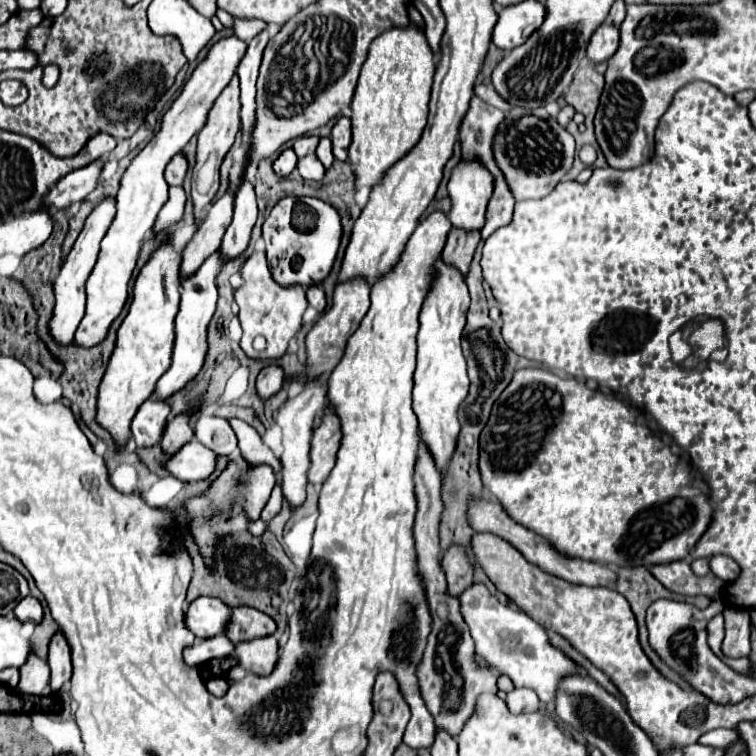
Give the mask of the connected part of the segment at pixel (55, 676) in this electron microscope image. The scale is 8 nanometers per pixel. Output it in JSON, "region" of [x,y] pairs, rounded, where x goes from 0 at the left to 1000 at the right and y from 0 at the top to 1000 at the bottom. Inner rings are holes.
{"region":[[[77,833],[63,854],[63,878],[69,886],[69,910],[79,910],[82,902],[90,902],[95,894],[95,876],[93,876],[93,852],[87,849],[85,839]]]}

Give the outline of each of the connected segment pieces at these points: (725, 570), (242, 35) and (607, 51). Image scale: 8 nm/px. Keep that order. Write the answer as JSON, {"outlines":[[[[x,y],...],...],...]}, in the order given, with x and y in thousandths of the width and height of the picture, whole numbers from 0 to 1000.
{"outlines":[[[[942,735],[939,738],[939,754],[955,770],[968,770],[979,759],[979,749],[966,735]]],[[[308,24],[310,34],[307,37],[310,46],[315,48],[323,56],[331,56],[336,48],[341,48],[347,40],[354,37],[352,29],[347,26],[323,26]]],[[[799,29],[791,42],[783,45],[778,61],[778,77],[791,85],[802,82],[817,66],[817,37],[807,29]]]]}

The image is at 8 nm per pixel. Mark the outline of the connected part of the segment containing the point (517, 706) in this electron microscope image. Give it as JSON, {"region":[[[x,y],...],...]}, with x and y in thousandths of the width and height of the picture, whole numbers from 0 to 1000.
{"region":[[[680,910],[677,915],[669,918],[669,934],[677,944],[690,944],[690,942],[709,942],[714,937],[714,926],[706,913],[698,910]]]}

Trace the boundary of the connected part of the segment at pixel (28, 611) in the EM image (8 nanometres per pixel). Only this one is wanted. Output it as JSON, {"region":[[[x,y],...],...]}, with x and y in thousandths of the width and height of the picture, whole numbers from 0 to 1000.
{"region":[[[34,788],[24,802],[21,802],[21,815],[26,823],[45,823],[45,825],[53,825],[56,817],[58,817],[58,807],[56,807],[56,799],[42,791],[42,788]]]}

